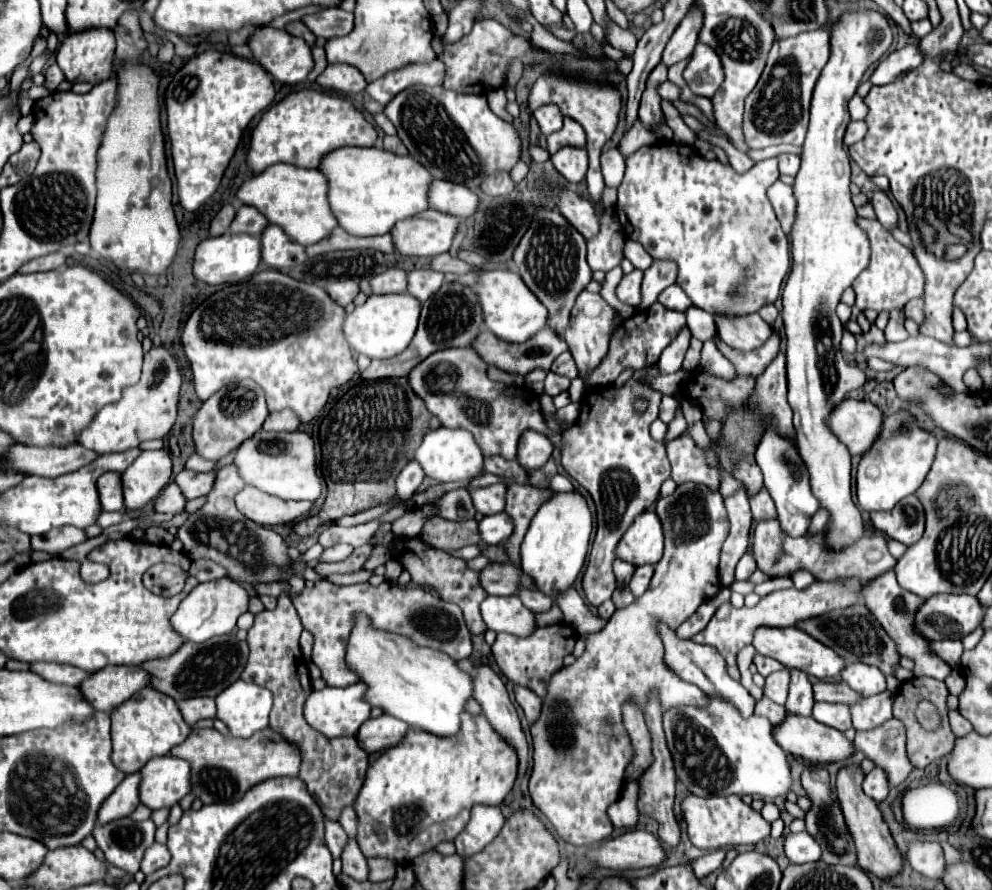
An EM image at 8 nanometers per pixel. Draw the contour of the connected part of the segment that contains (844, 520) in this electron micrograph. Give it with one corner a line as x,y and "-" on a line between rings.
860,9
860,11
846,11
840,15
836,23
830,27
830,59
824,65
818,83
814,87
812,95
812,107
810,107
810,127
806,133
806,141
802,145
802,167
796,173
796,181
792,185
794,197
796,197
796,215
794,225
790,233
790,251
792,251
792,269
786,279
786,285
782,289
782,319
784,319
784,331
786,331
786,369
788,369
788,401
794,411
794,429
798,439
798,451
800,457
808,469
810,475
810,489
814,497
818,499
820,507
828,511
830,519
824,529
824,543
832,551
846,549
848,545
854,545
858,539
864,537
862,527
862,515
858,507
852,501
851,491
851,467
852,457
848,449
832,435
832,431
826,425
826,415
834,405
838,405
846,393
860,389
866,381
864,371
858,367
848,365
842,359
840,353
840,339
844,325
840,323
836,315
836,305
840,303
840,297
846,287
852,285
852,281
868,267
870,263
870,241
864,229
856,223
858,213
852,203
850,193
850,159
844,151
842,139
846,125
850,121
848,115
848,101
856,93
862,75
866,69
880,61
882,55
892,45
892,29
888,19
872,9

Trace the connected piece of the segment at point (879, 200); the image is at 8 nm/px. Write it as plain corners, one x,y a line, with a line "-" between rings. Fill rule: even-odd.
874,191
874,195
872,195
872,199
870,199
870,201
872,201
872,207
874,207
874,211
876,211
878,221
880,221
886,229
890,229
890,227
898,225
896,209
894,209
894,205
892,205
890,197
888,197
884,191

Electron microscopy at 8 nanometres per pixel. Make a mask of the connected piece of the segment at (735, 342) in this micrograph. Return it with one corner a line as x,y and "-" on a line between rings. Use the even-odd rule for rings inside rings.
758,313
738,317
714,315
714,321
718,337
740,351
756,349
756,345
762,345
772,335
772,325
768,325

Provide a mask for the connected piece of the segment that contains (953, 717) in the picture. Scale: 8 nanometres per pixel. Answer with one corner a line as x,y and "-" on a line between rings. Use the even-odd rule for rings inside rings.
950,711
950,727
952,727
952,733
956,737
964,737
968,735
968,731
972,731
972,725
958,713
958,711

